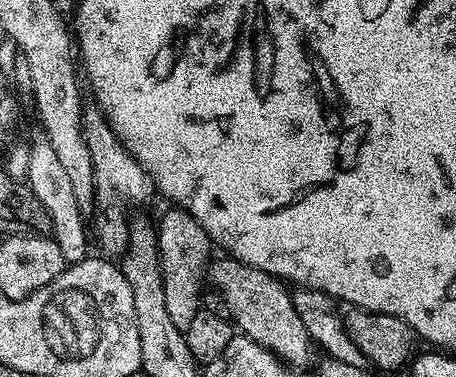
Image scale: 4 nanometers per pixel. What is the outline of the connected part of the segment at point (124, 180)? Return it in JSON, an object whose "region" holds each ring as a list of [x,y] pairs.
{"region":[[[90,106],[84,109],[83,127],[87,150],[91,150],[91,166],[95,166],[95,186],[97,187],[95,212],[96,216],[98,215],[95,240],[96,243],[97,240],[101,243],[102,253],[117,258],[124,253],[125,247],[129,244],[129,220],[127,219],[130,215],[129,208],[135,207],[136,204],[145,204],[155,196],[153,177],[125,149],[125,144],[117,137],[100,108]]]}

